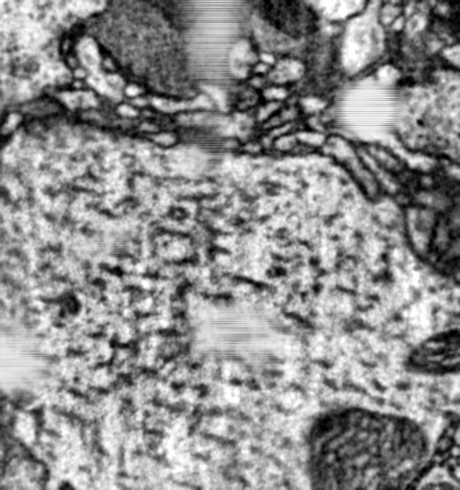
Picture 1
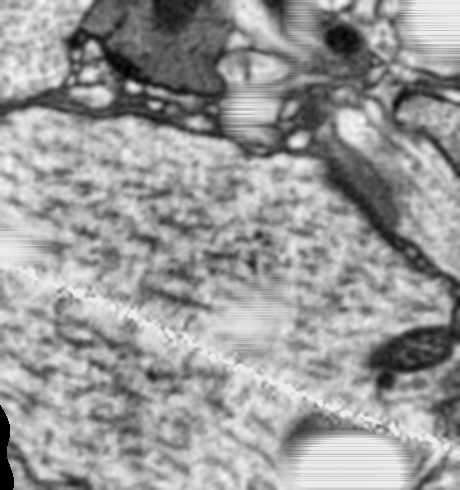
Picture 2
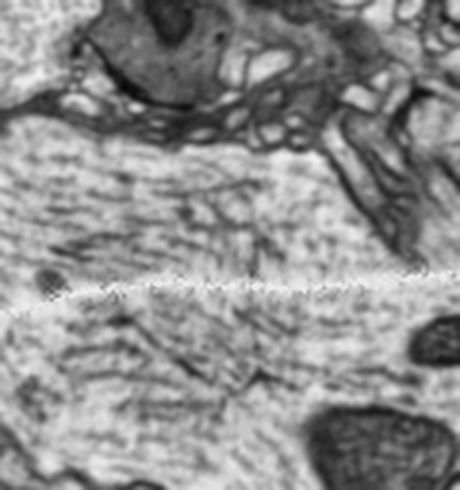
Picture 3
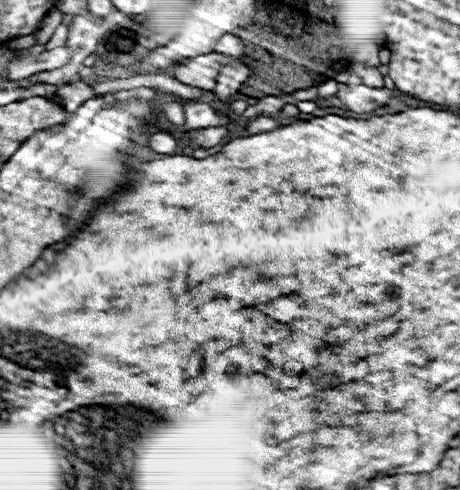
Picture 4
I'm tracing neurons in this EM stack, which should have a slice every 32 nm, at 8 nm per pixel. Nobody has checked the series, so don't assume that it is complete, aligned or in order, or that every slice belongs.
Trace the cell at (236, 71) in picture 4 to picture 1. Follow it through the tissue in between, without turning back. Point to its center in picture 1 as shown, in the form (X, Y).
(242, 57)

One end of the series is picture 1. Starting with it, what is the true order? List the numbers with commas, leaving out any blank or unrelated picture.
1, 3, 2, 4

